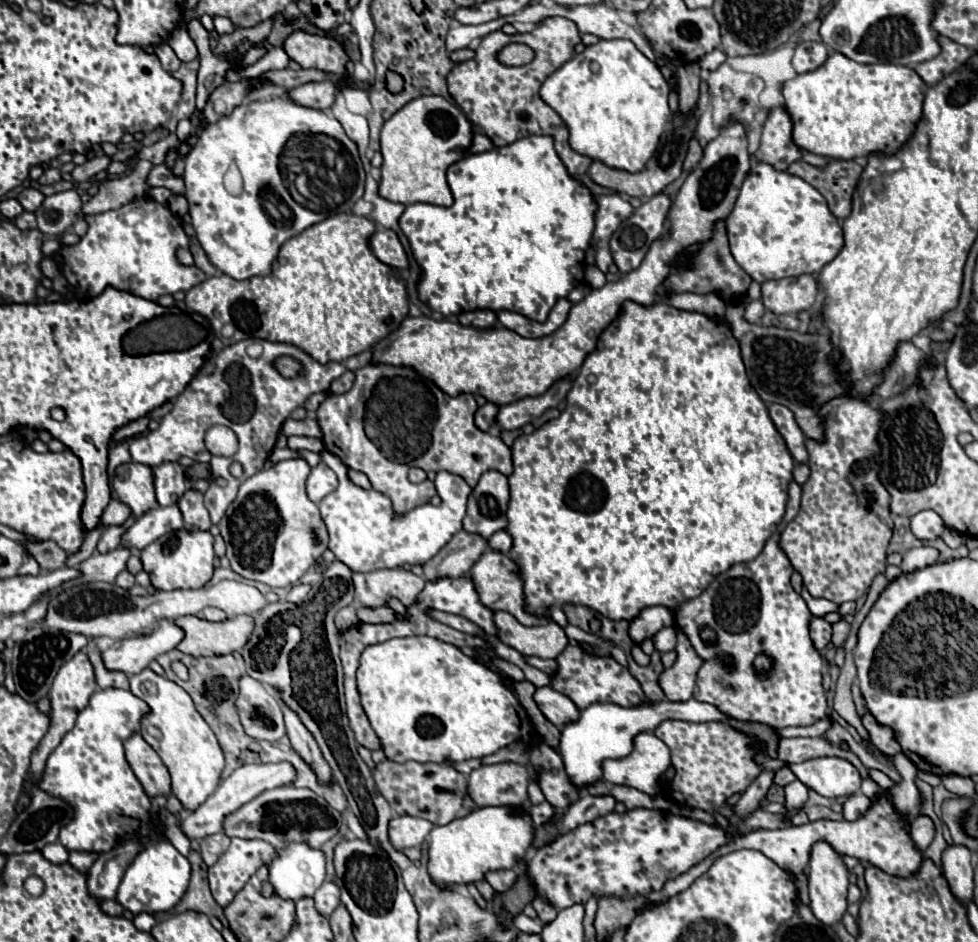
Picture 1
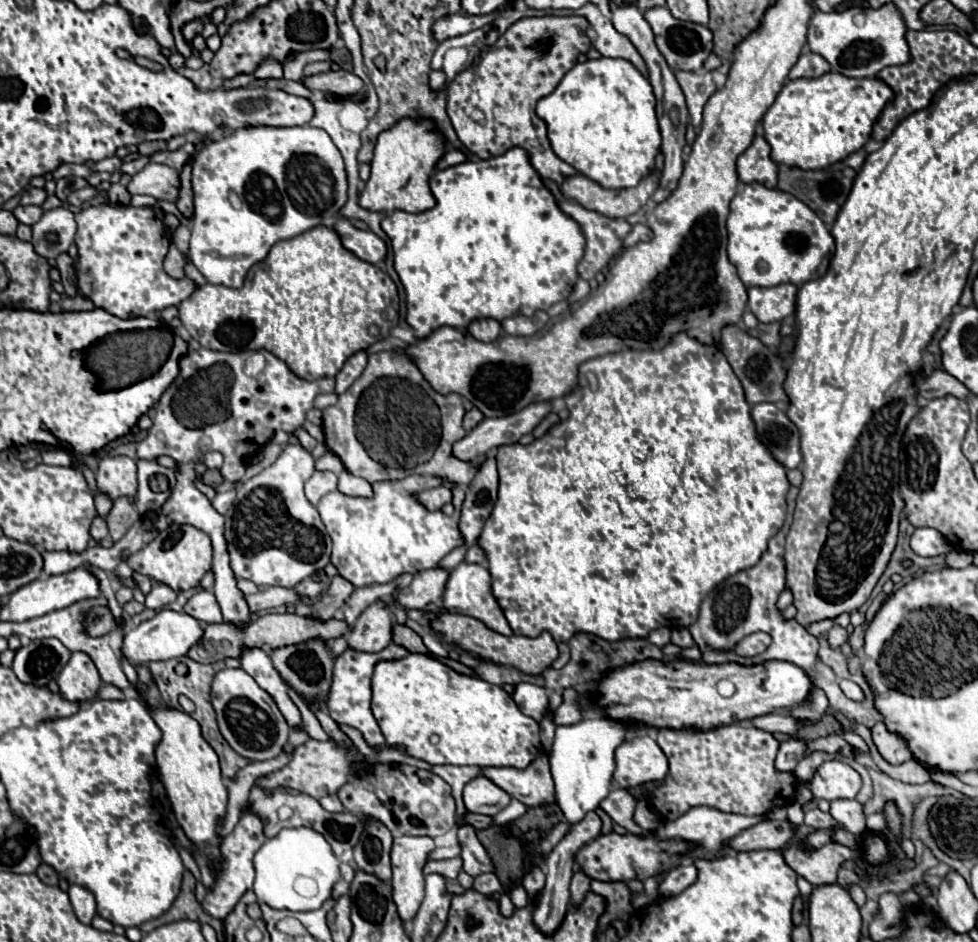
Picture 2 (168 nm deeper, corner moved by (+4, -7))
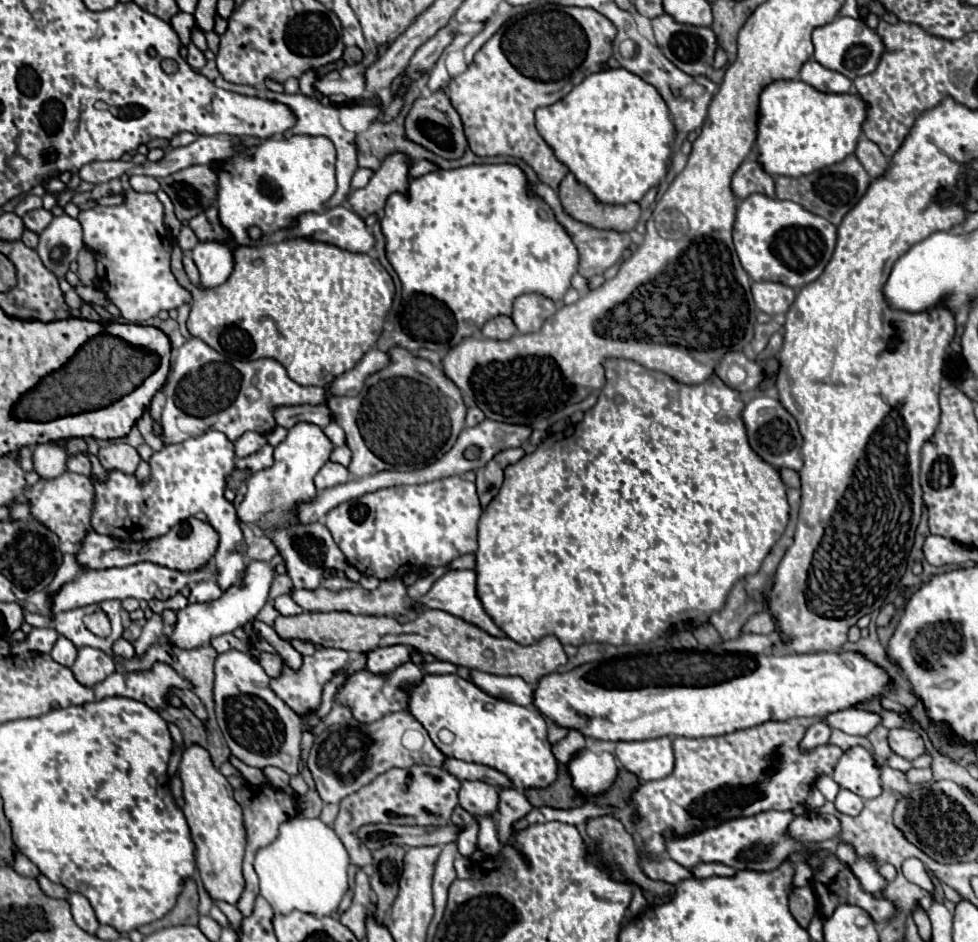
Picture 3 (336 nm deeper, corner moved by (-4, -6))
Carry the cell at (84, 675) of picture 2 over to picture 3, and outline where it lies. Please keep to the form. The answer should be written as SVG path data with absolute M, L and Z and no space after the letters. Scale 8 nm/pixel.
M86 646L78 650L78 658L72 666L72 672L84 686L94 686L112 672L116 672L116 664L106 652Z

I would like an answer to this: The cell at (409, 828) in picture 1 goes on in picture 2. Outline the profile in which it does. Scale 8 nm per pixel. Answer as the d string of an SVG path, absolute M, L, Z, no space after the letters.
M400 835L394 837L392 845L392 887L394 903L402 921L416 915L424 897L424 875L422 865L428 861L428 853L434 849L432 837Z

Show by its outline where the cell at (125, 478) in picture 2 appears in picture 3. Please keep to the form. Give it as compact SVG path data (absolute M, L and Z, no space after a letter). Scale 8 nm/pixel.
M126 442L104 444L98 450L98 458L106 470L122 470L124 474L134 474L140 462L140 454Z

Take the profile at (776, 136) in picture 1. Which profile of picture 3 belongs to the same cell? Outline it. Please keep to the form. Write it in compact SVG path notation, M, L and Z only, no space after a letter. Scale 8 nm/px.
M746 160L732 178L732 192L738 200L748 198L750 194L764 194L774 198L774 178L770 178L770 174L766 174L758 162Z

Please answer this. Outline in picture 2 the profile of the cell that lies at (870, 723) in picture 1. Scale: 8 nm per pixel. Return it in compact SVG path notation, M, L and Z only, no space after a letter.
M876 723L876 725L872 727L872 739L874 739L874 743L876 743L880 755L882 755L888 763L898 765L898 763L904 763L904 761L910 761L910 759L912 759L912 755L910 755L910 751L908 751L906 743L902 741L902 737L890 733L884 723Z

